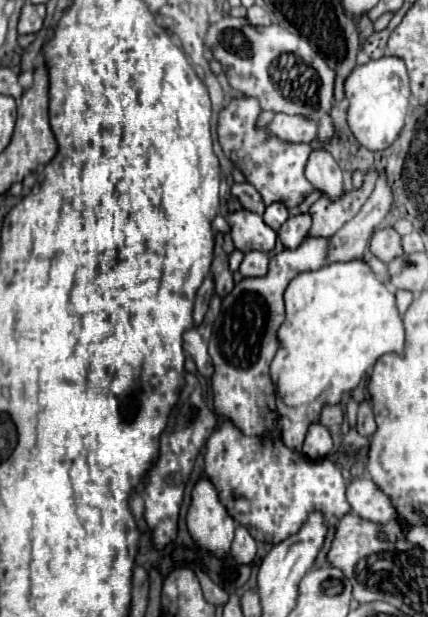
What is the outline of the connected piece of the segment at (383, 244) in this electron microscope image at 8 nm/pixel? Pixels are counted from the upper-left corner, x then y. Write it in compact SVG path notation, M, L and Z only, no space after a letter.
M384 228L376 230L370 242L370 252L380 258L382 262L390 262L398 256L404 254L402 244L400 244L400 234L394 228Z

